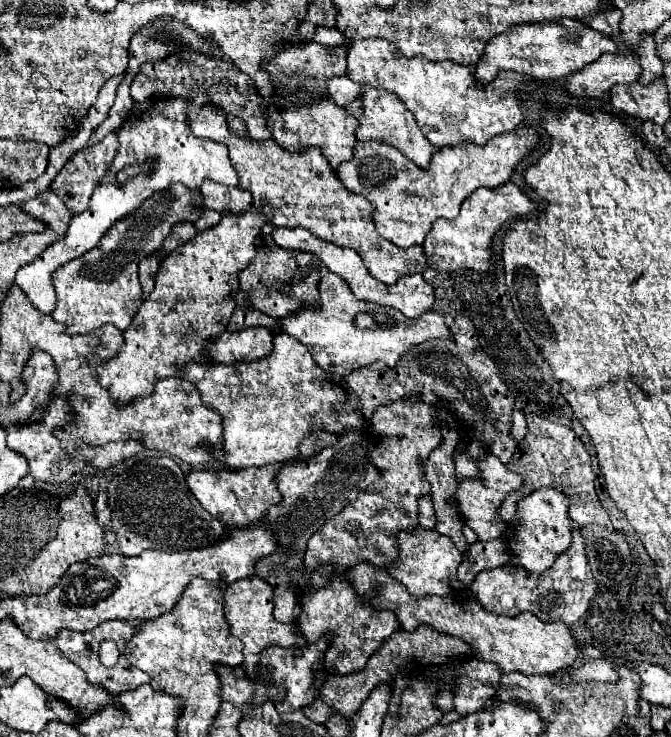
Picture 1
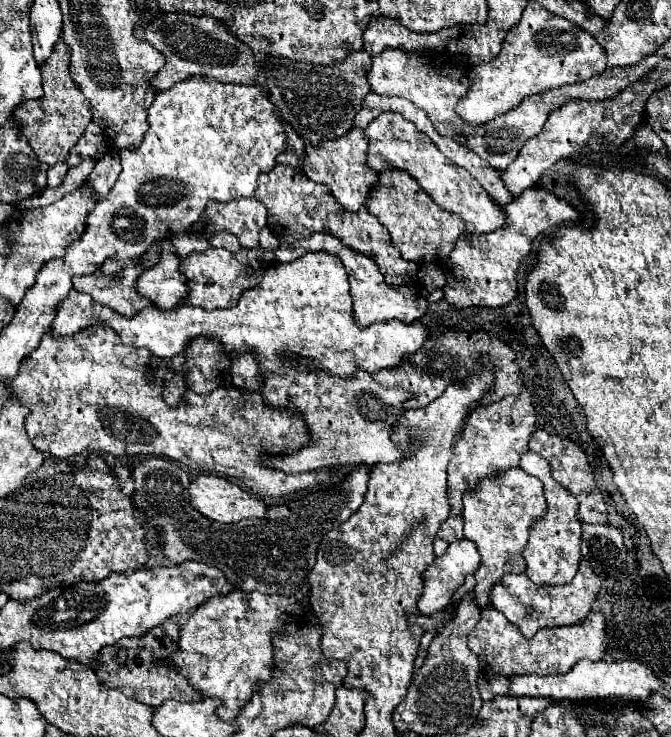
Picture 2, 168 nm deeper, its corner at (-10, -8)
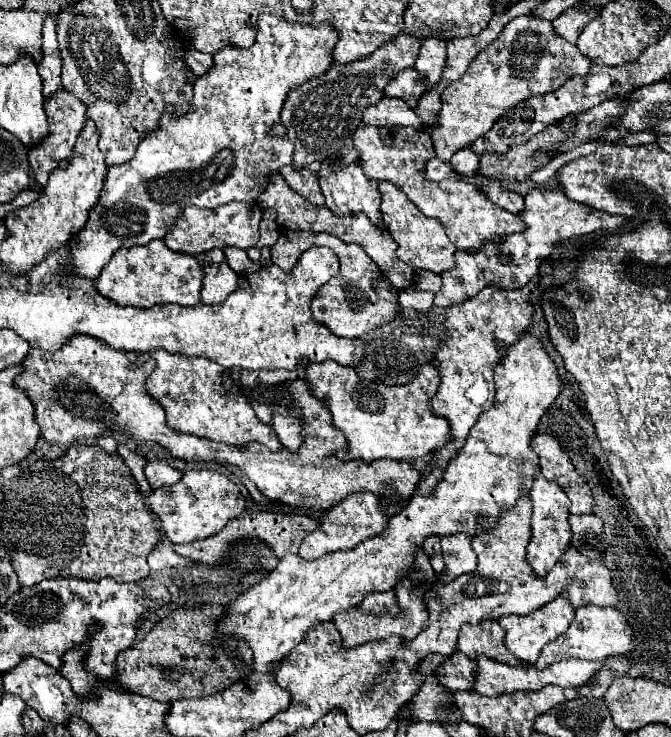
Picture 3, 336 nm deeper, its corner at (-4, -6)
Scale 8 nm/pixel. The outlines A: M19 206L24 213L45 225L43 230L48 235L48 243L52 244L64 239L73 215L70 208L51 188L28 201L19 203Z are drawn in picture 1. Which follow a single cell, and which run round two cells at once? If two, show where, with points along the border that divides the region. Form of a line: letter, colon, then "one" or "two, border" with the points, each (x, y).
A: one

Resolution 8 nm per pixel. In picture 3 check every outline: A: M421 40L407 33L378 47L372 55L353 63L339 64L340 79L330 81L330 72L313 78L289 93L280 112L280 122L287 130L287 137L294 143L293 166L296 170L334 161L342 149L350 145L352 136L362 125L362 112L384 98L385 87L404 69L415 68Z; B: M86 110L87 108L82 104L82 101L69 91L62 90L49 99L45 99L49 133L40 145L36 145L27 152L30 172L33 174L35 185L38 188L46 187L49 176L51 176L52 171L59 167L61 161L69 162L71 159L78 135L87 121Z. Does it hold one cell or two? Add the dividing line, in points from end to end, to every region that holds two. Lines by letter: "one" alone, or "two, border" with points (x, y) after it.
A: one
B: one

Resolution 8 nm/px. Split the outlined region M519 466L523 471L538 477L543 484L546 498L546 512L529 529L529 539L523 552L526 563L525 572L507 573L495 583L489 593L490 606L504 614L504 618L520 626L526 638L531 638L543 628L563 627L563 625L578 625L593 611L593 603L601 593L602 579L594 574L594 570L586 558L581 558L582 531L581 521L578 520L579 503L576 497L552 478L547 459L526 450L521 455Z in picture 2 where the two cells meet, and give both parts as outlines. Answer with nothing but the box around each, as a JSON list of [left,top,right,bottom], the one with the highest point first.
[[519,450,582,585],[489,558,602,638]]

